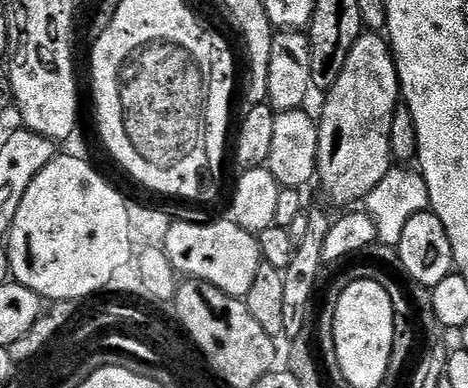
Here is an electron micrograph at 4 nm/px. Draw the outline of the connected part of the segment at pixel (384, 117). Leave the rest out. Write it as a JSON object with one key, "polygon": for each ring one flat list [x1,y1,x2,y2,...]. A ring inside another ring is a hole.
{"polygon":[[374,31,356,39,340,79,325,94,322,117,318,121,318,172,322,189,334,205,350,207,353,201,365,202,366,196,392,168,390,136,393,115,400,104,398,72,389,40]]}

